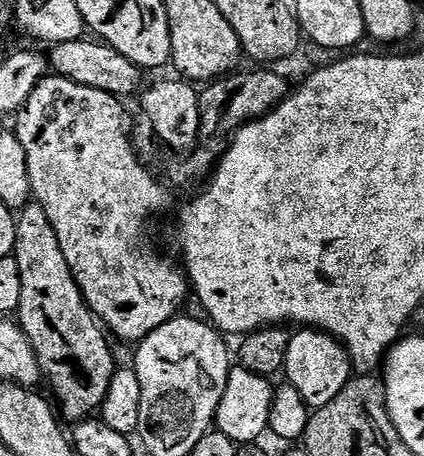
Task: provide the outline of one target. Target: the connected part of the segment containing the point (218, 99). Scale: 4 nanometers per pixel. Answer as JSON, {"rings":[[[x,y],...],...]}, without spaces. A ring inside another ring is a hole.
{"rings":[[[275,69],[255,70],[259,71],[240,70],[238,73],[214,80],[202,88],[199,96],[200,140],[206,141],[210,135],[230,136],[243,124],[269,114],[278,105],[279,100],[288,95],[289,86],[287,87],[286,81],[275,72]]]}

